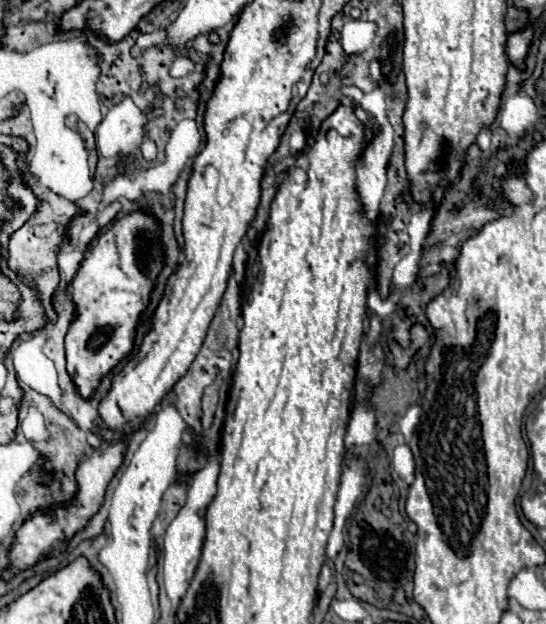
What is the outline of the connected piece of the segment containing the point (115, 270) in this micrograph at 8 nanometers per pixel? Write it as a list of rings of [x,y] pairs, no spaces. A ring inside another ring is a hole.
[[[142,208],[106,226],[82,258],[80,268],[70,284],[74,320],[68,326],[64,346],[66,370],[84,400],[92,398],[100,386],[100,380],[132,352],[136,328],[144,308],[150,304],[150,294],[164,268],[164,262],[166,256],[160,220]],[[102,328],[110,328],[106,342],[96,350],[88,348],[90,336]]]

